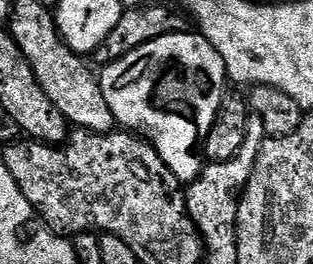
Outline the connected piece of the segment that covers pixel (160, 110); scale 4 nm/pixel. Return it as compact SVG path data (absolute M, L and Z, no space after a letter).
M181 31L156 37L120 61L105 64L106 72L100 75L104 101L112 109L115 124L137 133L154 147L183 185L193 183L202 173L206 138L228 94L226 66L220 53L201 33L190 34Z

